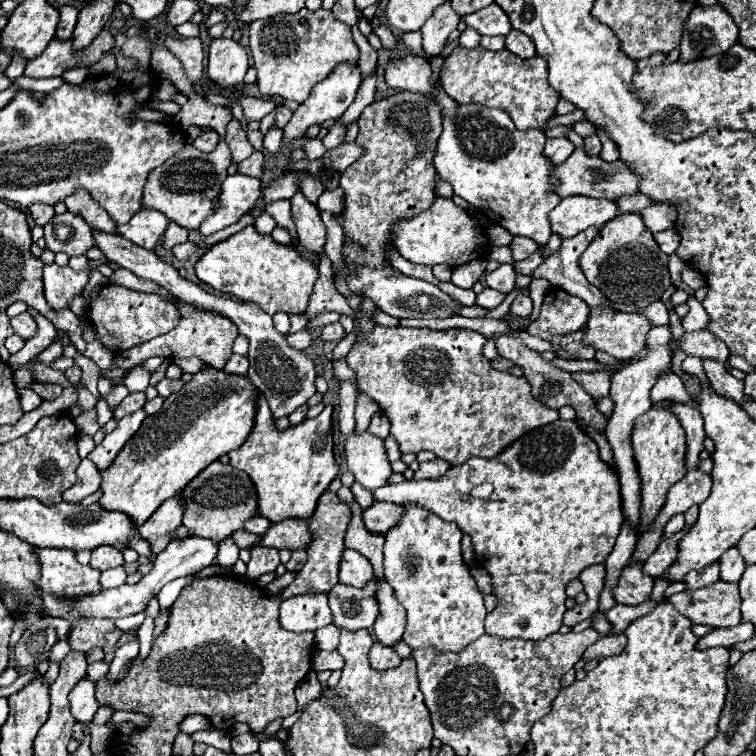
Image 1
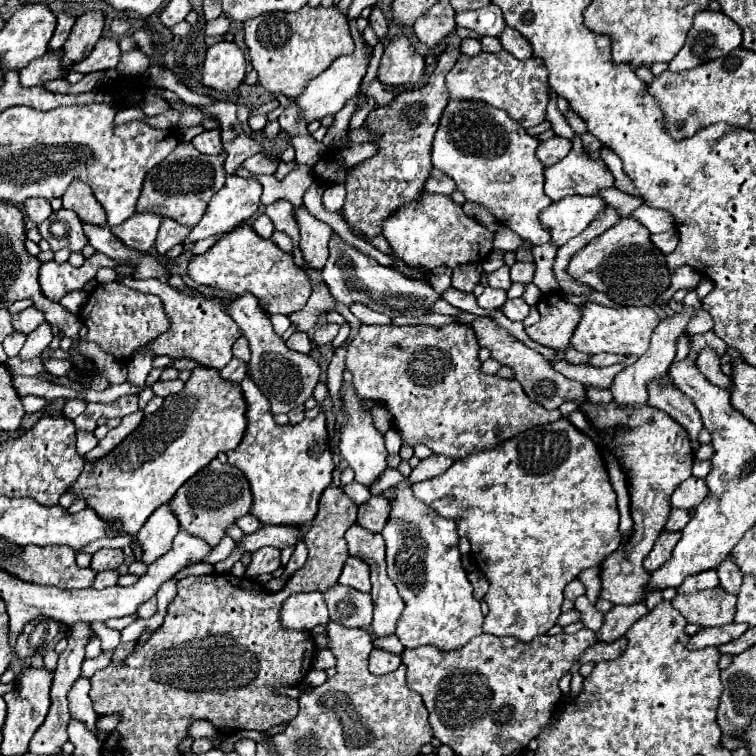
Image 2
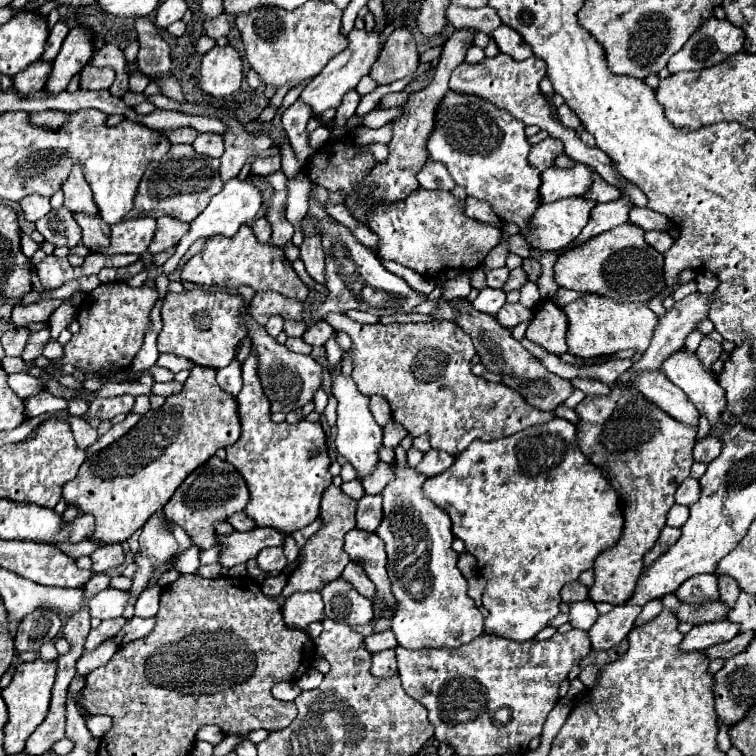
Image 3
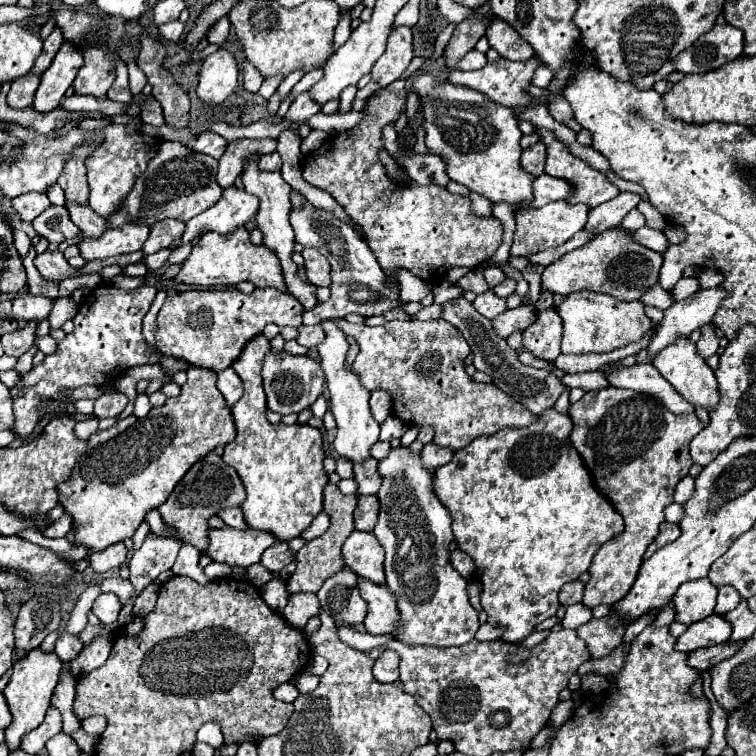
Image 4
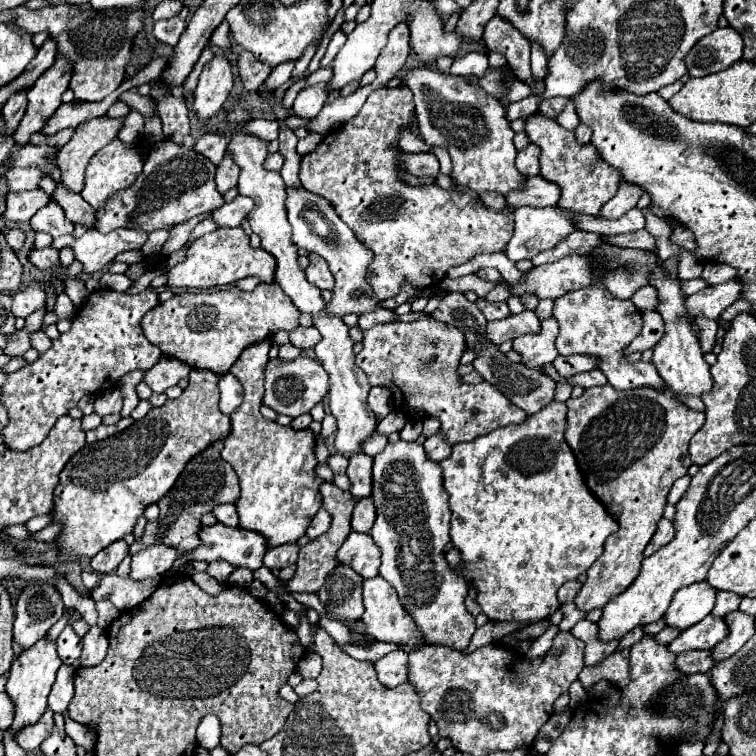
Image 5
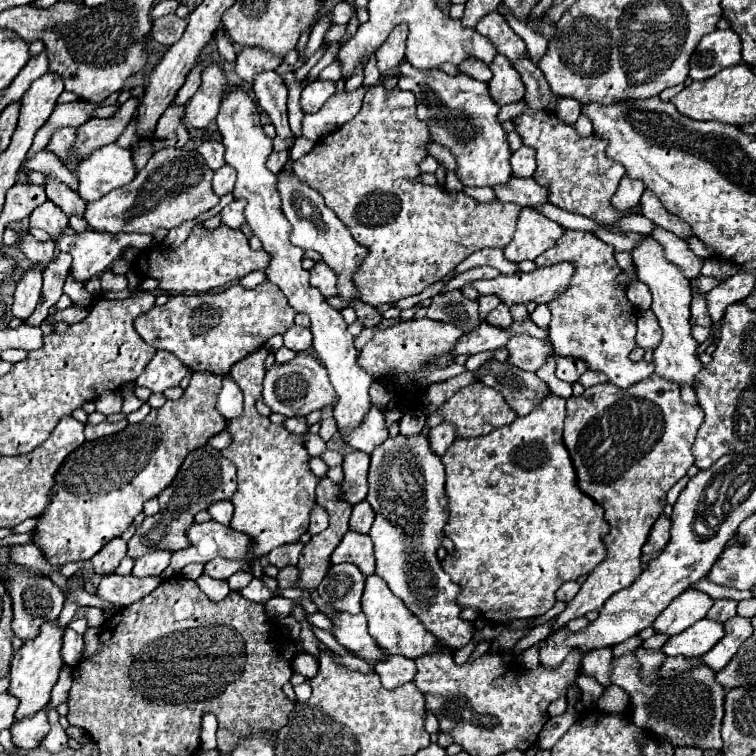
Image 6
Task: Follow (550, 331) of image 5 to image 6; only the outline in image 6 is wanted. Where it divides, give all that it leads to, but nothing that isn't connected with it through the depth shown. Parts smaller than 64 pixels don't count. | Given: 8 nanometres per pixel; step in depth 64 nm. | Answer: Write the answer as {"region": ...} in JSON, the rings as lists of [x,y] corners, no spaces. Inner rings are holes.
{"region":[[[522,334],[512,336],[512,340],[508,340],[506,344],[506,350],[508,350],[508,364],[526,372],[536,372],[546,362],[552,344]]]}

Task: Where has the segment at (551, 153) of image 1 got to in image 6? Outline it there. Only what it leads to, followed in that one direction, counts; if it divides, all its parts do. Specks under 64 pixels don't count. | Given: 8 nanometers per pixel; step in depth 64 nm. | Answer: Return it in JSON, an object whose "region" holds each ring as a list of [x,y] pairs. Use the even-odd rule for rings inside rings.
{"region":[[[522,146],[518,148],[516,152],[512,152],[512,176],[522,176],[522,178],[528,178],[532,176],[532,172],[536,170],[536,160],[534,160],[534,150],[528,148],[528,146]]]}

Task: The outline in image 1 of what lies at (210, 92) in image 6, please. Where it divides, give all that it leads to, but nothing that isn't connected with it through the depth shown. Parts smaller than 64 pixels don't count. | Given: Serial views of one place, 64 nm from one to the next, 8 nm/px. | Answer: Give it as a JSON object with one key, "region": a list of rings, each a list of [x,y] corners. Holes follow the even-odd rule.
{"region":[[[228,38],[212,40],[206,68],[208,80],[212,80],[222,88],[236,86],[244,80],[246,70],[248,70],[248,54],[236,40]]]}

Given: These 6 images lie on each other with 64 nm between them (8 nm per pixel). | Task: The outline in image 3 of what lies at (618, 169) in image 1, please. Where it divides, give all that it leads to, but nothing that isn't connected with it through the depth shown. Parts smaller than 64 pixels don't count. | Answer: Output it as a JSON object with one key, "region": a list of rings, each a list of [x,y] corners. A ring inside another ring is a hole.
{"region":[[[576,162],[574,168],[548,168],[540,174],[540,200],[542,204],[560,198],[582,196],[592,184],[592,168]]]}

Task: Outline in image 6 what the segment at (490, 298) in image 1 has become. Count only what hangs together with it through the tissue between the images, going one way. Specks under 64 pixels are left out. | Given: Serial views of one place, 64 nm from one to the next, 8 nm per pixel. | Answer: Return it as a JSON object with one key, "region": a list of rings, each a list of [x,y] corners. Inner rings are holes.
{"region":[[[498,304],[488,316],[486,316],[486,322],[496,326],[496,328],[510,328],[510,324],[514,322],[512,316],[510,316],[510,310],[506,304]]]}

